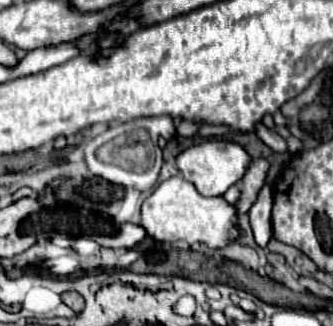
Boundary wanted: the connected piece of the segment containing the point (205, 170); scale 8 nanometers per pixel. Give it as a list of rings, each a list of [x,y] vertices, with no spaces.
[[[222,139],[204,141],[200,145],[186,149],[176,157],[176,167],[182,171],[184,179],[192,181],[196,189],[206,197],[224,195],[228,187],[236,185],[244,177],[244,171],[248,171],[248,163],[252,163],[252,157],[246,153],[242,145],[232,141],[222,141]]]

